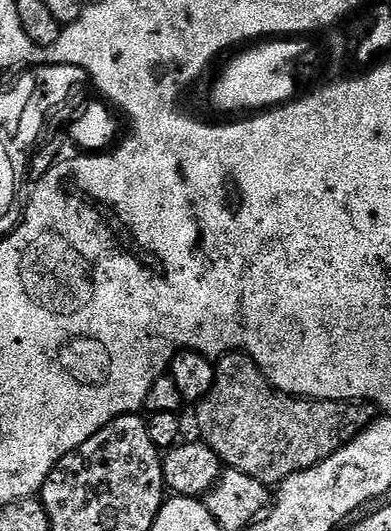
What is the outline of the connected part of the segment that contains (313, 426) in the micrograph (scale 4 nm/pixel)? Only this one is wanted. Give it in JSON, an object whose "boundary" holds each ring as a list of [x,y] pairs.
{"boundary":[[[237,351],[217,358],[212,391],[197,402],[196,409],[201,440],[216,451],[223,466],[244,471],[271,487],[281,485],[288,475],[316,467],[372,420],[371,406],[366,403],[312,401],[280,391],[247,353]]]}

